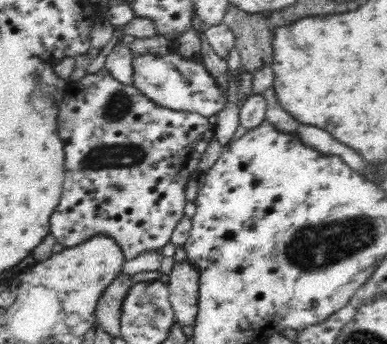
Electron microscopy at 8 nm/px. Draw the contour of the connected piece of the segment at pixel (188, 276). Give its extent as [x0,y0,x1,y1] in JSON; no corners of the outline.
[168,260,199,325]

